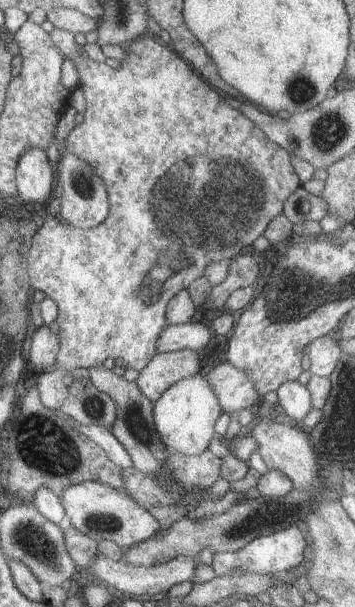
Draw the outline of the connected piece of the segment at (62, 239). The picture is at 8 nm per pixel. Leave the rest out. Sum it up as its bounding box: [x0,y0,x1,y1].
[27,28,302,372]

